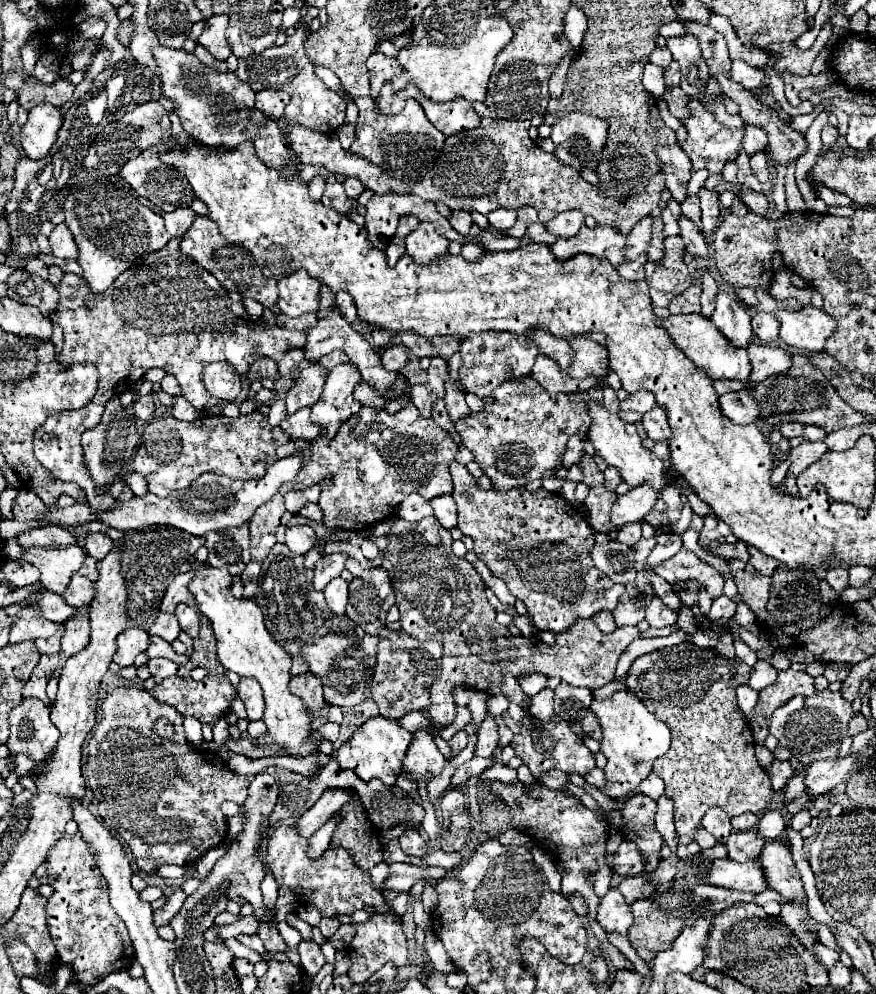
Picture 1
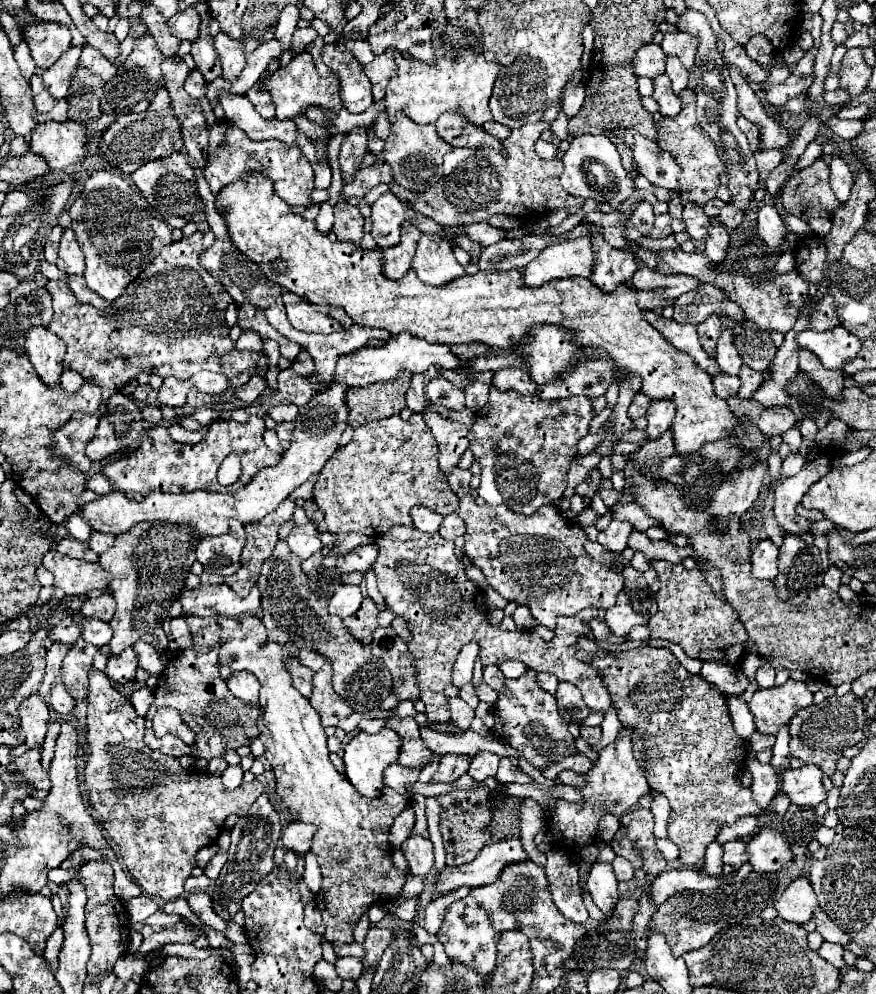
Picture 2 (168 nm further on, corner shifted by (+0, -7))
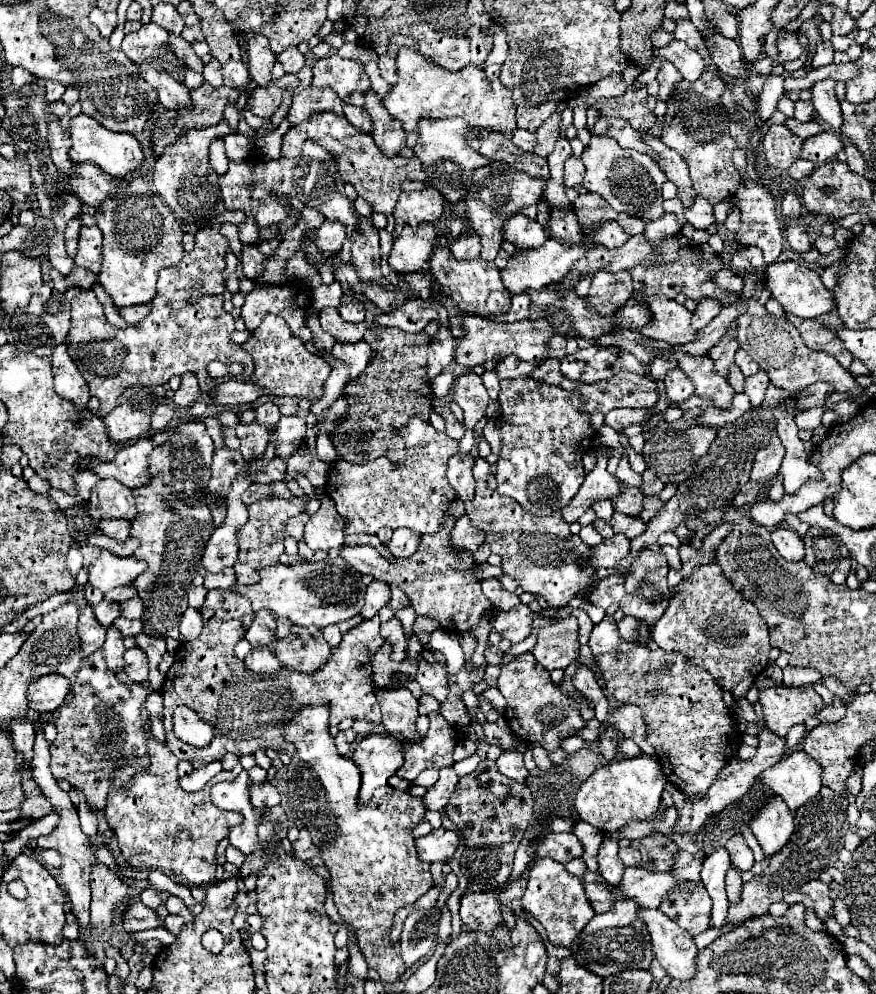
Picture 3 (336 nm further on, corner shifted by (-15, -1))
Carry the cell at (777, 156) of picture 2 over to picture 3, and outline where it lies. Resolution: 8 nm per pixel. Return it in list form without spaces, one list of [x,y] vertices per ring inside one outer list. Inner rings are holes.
[[[821,132],[819,136],[811,136],[807,140],[803,140],[803,146],[801,146],[801,154],[799,158],[803,160],[811,160],[811,162],[827,162],[831,160],[839,150],[843,148],[843,140],[833,134],[833,132]]]

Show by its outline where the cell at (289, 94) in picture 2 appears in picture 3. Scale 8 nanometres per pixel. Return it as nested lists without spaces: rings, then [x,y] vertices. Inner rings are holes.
[[[337,54],[319,58],[313,66],[313,86],[329,86],[335,94],[353,106],[363,106],[363,94],[371,88],[371,82],[357,60],[343,60]]]

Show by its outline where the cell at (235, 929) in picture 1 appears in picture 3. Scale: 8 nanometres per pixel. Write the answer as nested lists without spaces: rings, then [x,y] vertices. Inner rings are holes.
[[[133,898],[131,908],[127,908],[127,912],[123,914],[123,928],[127,932],[135,932],[135,930],[147,930],[147,928],[165,928],[165,926],[163,926],[163,920],[157,916],[157,912],[143,906],[139,898]]]

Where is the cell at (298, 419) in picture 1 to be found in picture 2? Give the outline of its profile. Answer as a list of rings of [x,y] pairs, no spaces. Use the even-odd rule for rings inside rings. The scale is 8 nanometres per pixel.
[[[280,422],[280,424],[276,424],[274,430],[278,434],[280,446],[286,450],[290,446],[290,436],[292,436],[292,430],[294,430],[294,422]]]

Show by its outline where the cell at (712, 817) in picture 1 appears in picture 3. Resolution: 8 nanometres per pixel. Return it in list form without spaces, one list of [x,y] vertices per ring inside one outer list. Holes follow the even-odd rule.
[[[731,866],[727,870],[727,896],[729,896],[729,902],[739,900],[739,896],[741,896],[741,884],[743,884],[741,870],[735,868],[735,866]]]

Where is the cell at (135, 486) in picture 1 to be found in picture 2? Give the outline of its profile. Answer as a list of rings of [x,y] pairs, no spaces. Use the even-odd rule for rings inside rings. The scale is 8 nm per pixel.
[[[102,474],[90,476],[88,482],[86,482],[86,488],[92,490],[92,492],[96,492],[96,494],[108,494],[108,492],[114,492],[110,480],[108,480],[106,476],[102,476]]]

